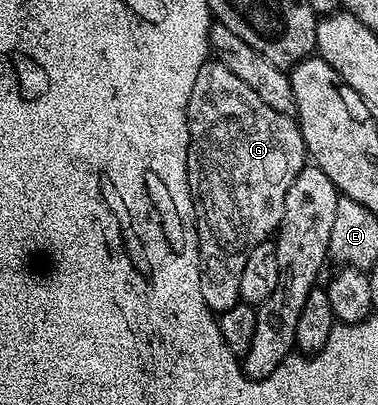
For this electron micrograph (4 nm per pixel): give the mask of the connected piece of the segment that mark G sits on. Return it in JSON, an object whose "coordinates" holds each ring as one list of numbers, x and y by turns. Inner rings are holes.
{"coordinates":[[207,61,200,73,196,73,196,85,192,85,186,119,190,123,186,171,190,174,190,193,194,197,198,228,200,293,204,293,210,311,221,313,240,301,240,273,244,273,248,253,275,234,282,219,286,190,307,158,306,146,297,122,290,115,281,115,272,109,272,105,264,105,257,93,236,77,236,73,217,61]]}

